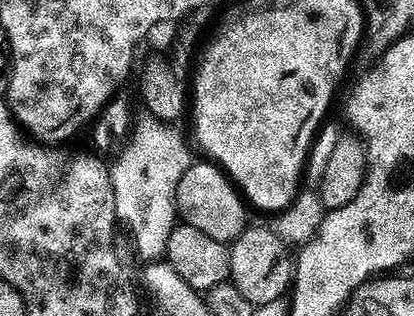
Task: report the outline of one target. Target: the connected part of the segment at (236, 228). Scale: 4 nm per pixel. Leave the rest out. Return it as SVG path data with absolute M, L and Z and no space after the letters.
M190 163L183 178L179 178L175 186L174 198L177 214L184 223L195 226L195 230L203 230L203 234L215 238L220 244L228 245L247 227L247 220L245 220L247 204L233 181L216 163L204 163Z

